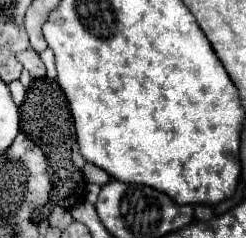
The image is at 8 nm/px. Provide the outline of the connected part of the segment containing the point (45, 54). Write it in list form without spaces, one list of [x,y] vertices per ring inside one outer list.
[[[47,48],[42,53],[40,53],[40,57],[46,69],[48,69],[48,79],[56,79],[56,65],[54,65],[54,51],[52,51],[52,49],[50,48]]]

